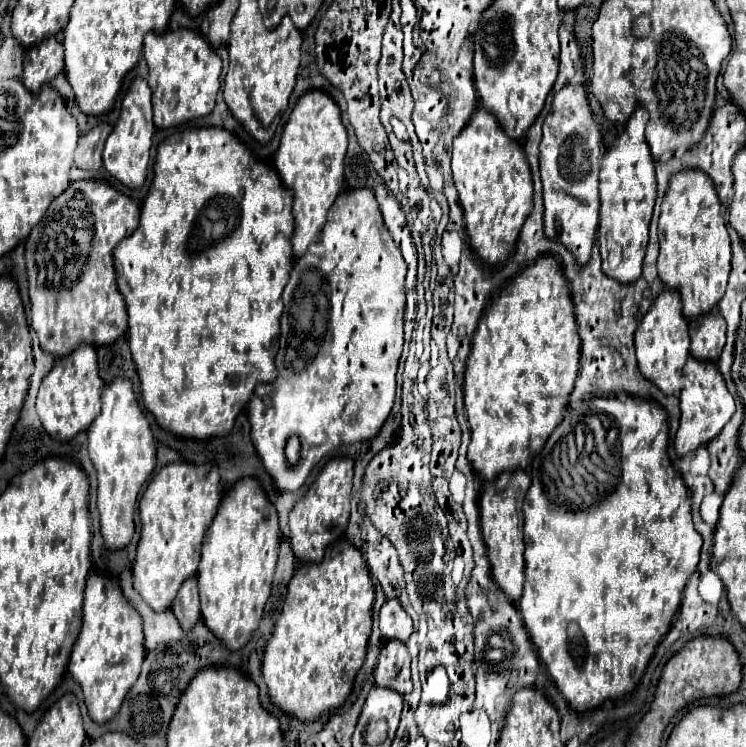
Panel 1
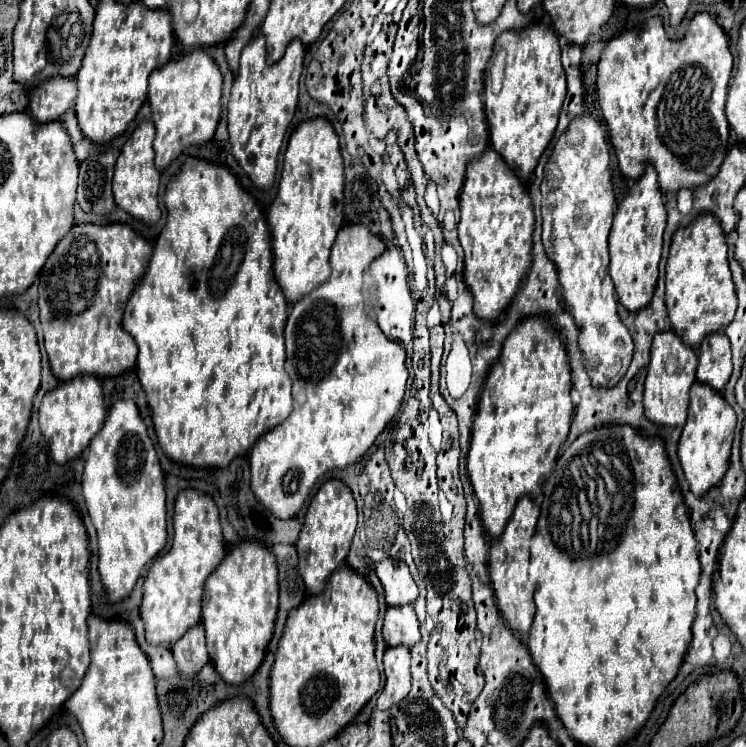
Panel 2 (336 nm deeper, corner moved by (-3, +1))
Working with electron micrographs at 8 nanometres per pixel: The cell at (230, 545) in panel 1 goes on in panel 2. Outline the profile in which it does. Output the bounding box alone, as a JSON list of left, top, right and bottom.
[202,541,278,685]

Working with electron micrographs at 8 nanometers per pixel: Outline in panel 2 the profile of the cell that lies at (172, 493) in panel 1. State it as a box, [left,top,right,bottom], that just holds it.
[140,489,226,645]

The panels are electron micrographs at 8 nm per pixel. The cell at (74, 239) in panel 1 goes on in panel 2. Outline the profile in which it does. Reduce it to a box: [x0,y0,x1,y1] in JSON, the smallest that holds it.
[40,225,152,381]

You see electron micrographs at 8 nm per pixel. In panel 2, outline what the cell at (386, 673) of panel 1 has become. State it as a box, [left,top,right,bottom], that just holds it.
[384,605,420,647]

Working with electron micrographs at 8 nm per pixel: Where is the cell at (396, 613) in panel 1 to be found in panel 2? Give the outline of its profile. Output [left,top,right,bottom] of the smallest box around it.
[374,557,418,605]

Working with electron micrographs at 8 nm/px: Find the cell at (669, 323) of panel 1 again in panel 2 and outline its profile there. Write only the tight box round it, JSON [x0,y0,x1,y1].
[644,331,698,427]

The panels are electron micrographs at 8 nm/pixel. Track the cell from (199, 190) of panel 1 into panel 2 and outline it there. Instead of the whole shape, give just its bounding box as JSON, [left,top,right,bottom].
[124,157,292,467]

